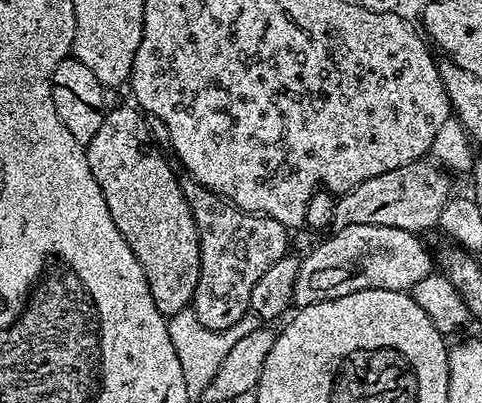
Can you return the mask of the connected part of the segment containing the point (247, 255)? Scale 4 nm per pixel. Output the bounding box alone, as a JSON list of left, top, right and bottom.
[178,176,288,329]

